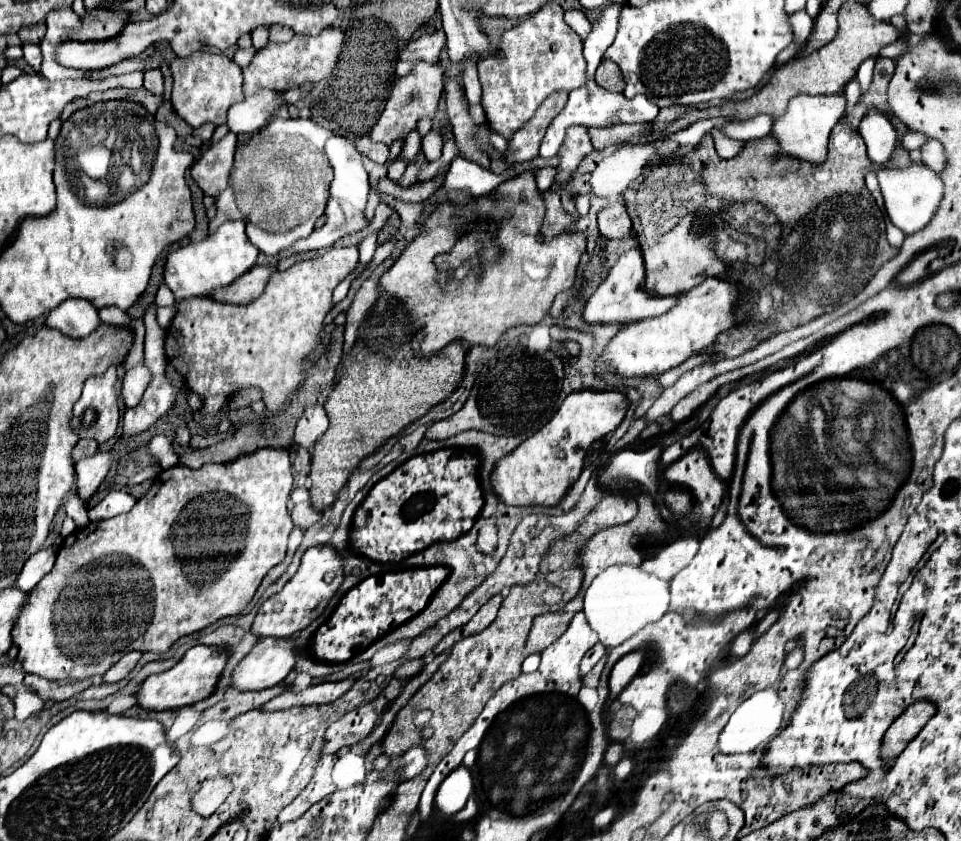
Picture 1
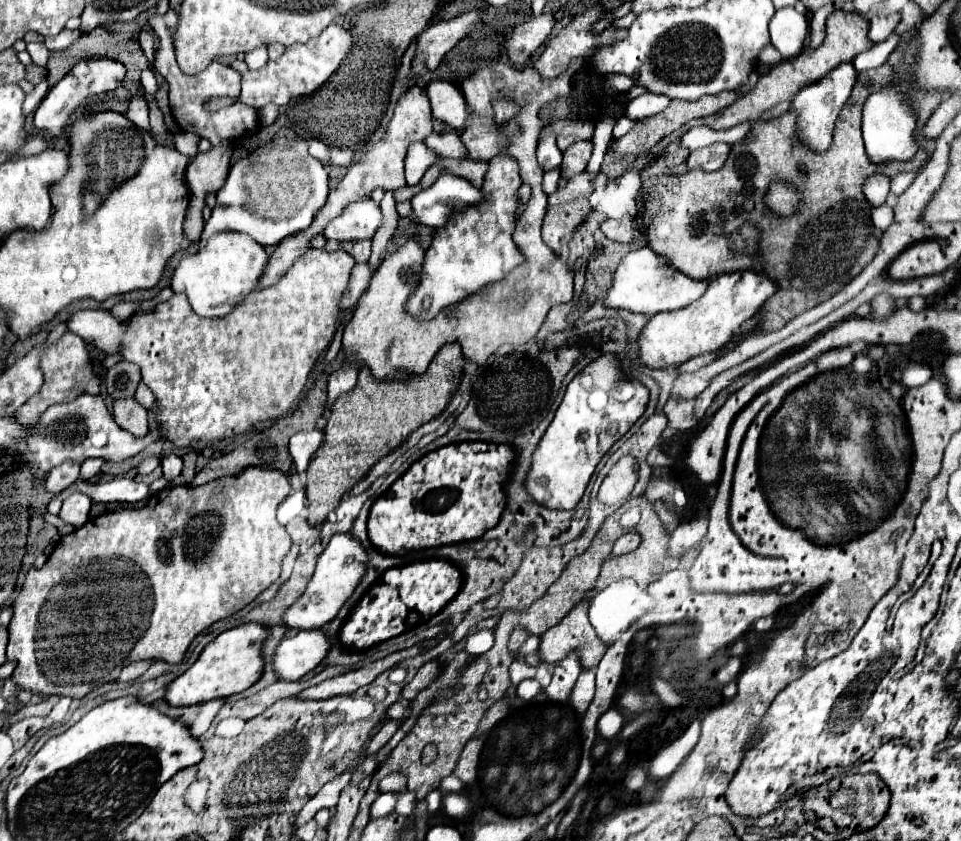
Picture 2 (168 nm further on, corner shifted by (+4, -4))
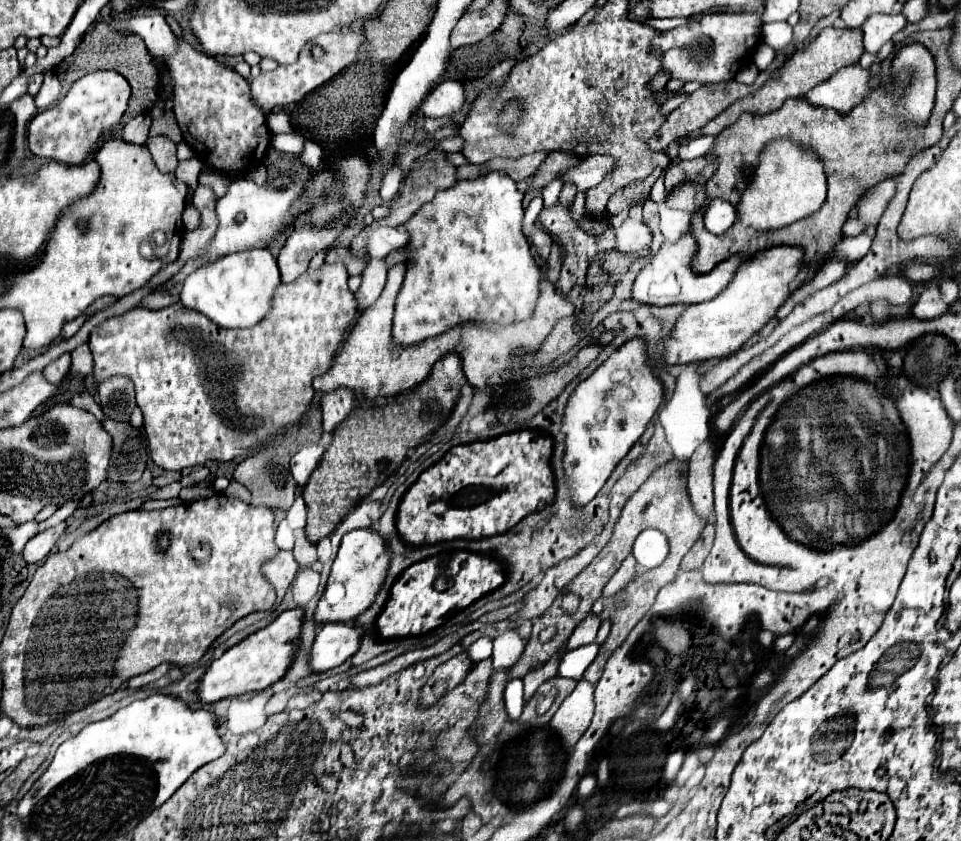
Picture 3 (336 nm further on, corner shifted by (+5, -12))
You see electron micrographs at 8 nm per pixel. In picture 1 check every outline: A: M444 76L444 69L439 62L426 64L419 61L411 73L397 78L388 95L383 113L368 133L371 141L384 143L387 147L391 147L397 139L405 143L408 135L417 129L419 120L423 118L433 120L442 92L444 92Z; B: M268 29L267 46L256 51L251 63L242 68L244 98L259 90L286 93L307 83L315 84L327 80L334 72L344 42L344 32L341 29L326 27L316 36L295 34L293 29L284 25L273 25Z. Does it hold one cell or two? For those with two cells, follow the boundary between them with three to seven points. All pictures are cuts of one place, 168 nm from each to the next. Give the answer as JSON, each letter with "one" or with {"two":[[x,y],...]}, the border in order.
{"A":"one","B":{"two":[[296,34],[284,42],[268,42]]}}

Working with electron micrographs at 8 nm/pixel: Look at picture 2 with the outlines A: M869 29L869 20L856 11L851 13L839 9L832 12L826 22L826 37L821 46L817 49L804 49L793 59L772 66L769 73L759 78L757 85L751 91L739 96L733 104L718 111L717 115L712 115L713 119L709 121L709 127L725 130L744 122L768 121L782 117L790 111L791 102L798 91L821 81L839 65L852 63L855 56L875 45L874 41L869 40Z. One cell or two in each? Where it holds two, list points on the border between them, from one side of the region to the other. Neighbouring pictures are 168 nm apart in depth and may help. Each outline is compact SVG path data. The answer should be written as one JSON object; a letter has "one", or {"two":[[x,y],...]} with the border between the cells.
{"A":"one"}

